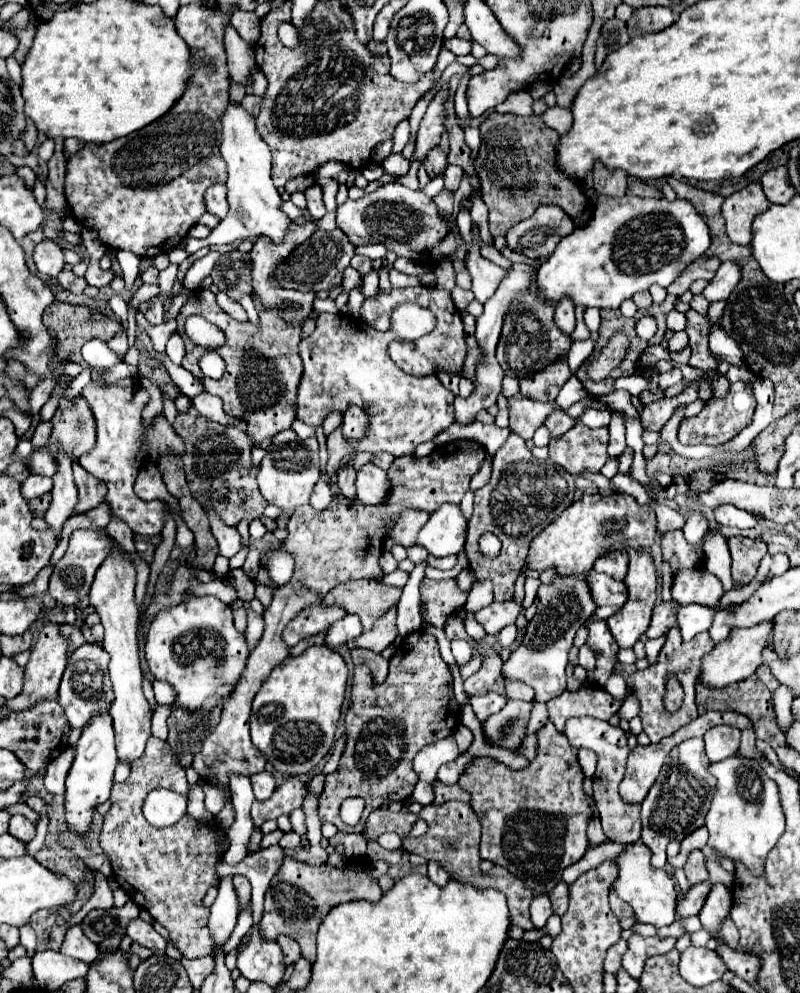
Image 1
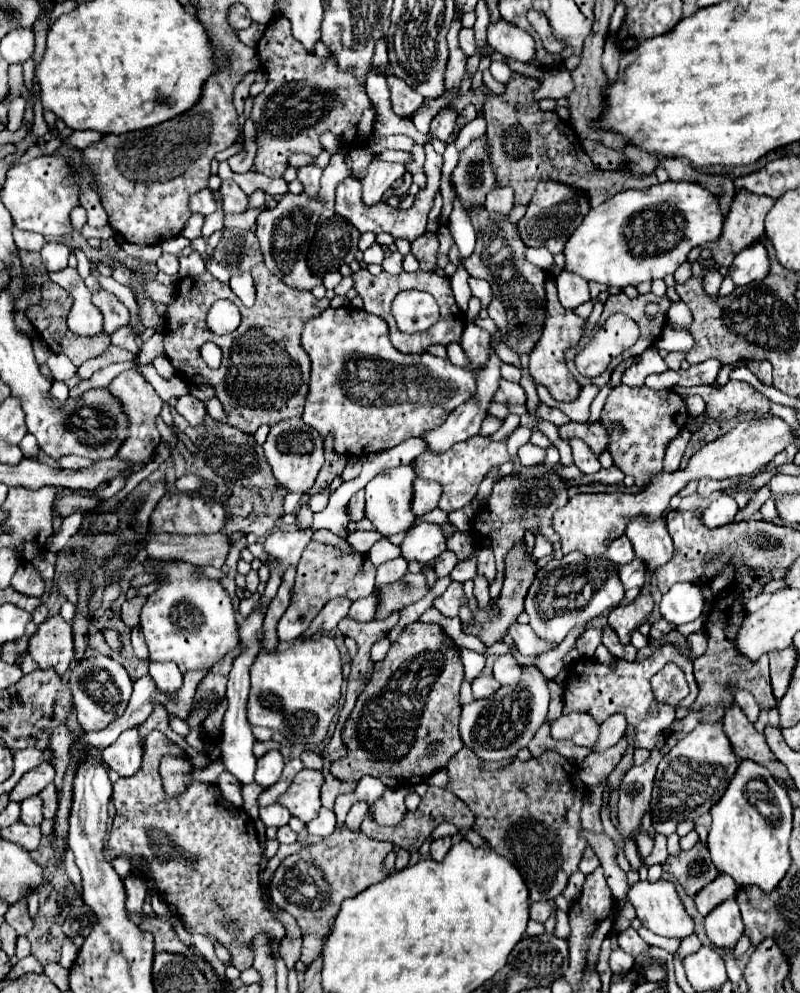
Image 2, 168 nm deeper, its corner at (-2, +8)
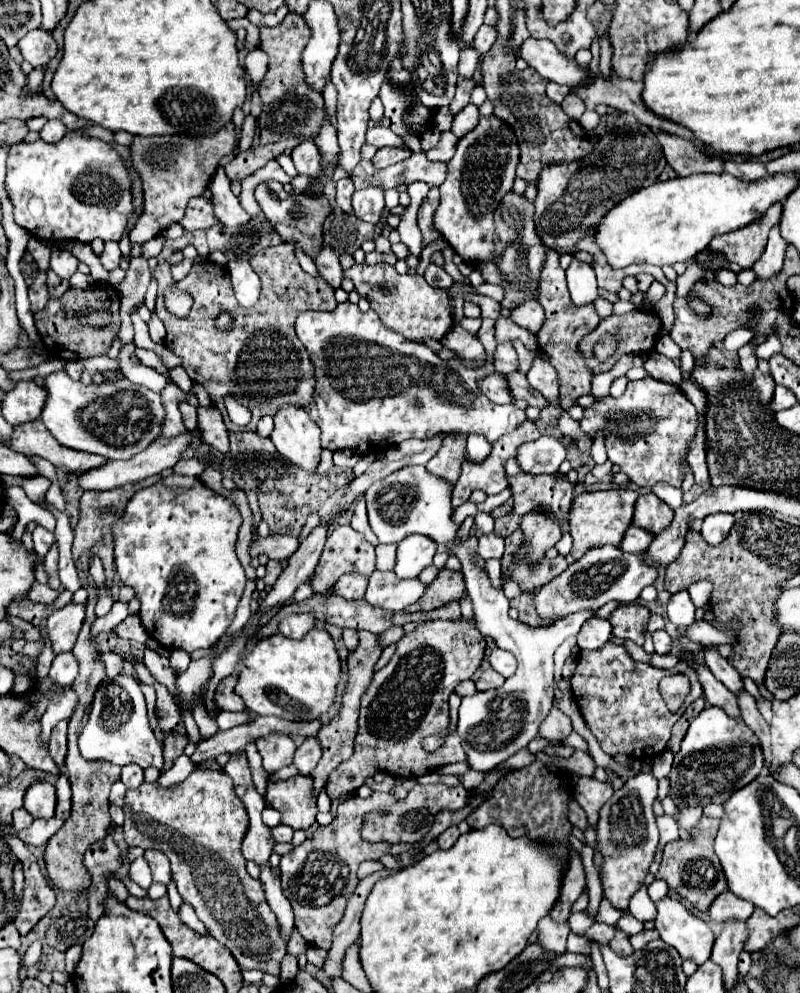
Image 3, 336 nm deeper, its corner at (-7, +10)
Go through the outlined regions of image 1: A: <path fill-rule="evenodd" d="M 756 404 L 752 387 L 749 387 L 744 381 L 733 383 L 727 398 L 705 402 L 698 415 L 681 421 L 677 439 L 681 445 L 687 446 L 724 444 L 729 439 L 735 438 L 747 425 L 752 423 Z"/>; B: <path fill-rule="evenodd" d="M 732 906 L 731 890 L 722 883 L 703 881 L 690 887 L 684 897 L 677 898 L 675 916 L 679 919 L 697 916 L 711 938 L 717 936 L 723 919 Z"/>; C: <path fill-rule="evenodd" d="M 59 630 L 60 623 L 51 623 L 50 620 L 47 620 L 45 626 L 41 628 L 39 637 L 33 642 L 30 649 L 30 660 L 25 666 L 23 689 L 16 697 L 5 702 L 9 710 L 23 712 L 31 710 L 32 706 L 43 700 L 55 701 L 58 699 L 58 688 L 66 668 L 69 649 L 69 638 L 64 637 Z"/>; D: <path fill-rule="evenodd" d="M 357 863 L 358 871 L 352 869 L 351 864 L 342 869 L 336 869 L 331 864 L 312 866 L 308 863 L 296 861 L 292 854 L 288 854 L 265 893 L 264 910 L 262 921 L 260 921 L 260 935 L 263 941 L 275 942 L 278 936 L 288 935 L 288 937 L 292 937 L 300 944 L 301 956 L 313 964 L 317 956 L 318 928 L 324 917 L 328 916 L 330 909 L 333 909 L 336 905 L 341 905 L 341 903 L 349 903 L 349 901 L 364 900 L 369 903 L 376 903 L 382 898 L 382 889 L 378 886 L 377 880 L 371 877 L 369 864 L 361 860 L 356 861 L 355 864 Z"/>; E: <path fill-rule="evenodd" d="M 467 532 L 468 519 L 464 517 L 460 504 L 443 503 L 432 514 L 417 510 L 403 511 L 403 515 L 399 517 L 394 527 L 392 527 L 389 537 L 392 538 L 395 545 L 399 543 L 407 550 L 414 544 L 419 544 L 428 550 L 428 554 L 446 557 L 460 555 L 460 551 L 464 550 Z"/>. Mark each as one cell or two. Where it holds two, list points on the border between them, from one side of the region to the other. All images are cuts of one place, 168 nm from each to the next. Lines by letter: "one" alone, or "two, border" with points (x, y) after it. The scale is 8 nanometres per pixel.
A: one
B: two, border (711, 885), (703, 900), (697, 915)
C: one
D: one
E: two, border (429, 514), (417, 533), (417, 543)

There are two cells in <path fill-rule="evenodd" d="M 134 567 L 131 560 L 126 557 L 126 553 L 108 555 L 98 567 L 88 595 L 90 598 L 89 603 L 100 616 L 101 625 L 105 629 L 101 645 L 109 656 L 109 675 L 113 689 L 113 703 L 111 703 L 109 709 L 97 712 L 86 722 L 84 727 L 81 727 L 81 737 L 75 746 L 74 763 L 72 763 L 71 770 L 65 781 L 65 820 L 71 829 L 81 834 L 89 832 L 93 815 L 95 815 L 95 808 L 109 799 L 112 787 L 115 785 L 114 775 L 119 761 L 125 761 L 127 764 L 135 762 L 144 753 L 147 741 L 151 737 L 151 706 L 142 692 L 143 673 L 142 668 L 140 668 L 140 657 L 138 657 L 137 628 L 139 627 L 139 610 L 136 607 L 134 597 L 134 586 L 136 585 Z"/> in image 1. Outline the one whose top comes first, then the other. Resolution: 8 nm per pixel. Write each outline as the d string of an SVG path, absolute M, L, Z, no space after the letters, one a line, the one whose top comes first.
M126 553L110 554L104 562L100 564L94 576L94 582L89 592L90 605L94 607L95 612L100 616L101 625L104 626L105 635L103 637L103 646L109 656L109 675L113 689L113 703L109 707L116 730L116 749L119 761L125 761L127 764L135 762L142 756L146 748L148 739L151 737L150 702L146 700L142 688L143 673L140 668L140 657L138 651L138 627L139 610L135 602L136 571L131 560L128 560Z
M109 709L97 712L81 727L81 737L75 749L74 763L65 781L65 820L74 831L87 834L95 808L107 801L111 795L115 785L115 770L119 763L115 724Z

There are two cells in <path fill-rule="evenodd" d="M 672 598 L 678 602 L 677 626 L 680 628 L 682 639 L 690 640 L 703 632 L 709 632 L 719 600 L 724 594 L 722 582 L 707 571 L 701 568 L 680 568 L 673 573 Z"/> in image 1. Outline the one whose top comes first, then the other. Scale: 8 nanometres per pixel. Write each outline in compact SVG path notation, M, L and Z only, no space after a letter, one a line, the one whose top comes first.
M680 568L673 573L672 598L679 605L701 604L717 608L724 594L722 582L701 568Z
M701 604L679 605L677 611L677 626L682 639L690 640L703 632L709 632L716 609Z

